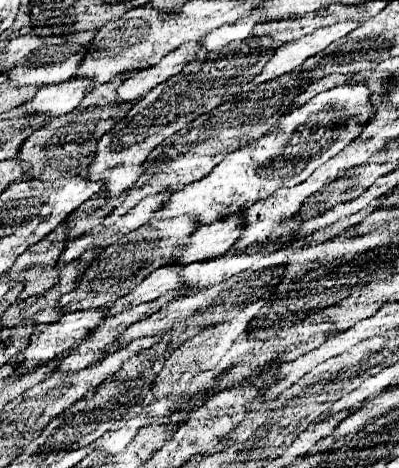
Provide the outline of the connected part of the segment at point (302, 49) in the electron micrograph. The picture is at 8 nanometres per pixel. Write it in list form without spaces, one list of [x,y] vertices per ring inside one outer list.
[[[341,22],[329,28],[321,28],[309,36],[303,36],[299,40],[281,44],[279,48],[273,50],[273,58],[263,66],[263,70],[245,86],[241,86],[241,92],[251,90],[255,84],[261,84],[263,80],[273,80],[283,76],[285,72],[295,70],[297,66],[303,64],[305,58],[315,56],[319,52],[323,52],[331,42],[347,36],[351,30],[355,30],[359,24],[357,22]]]

